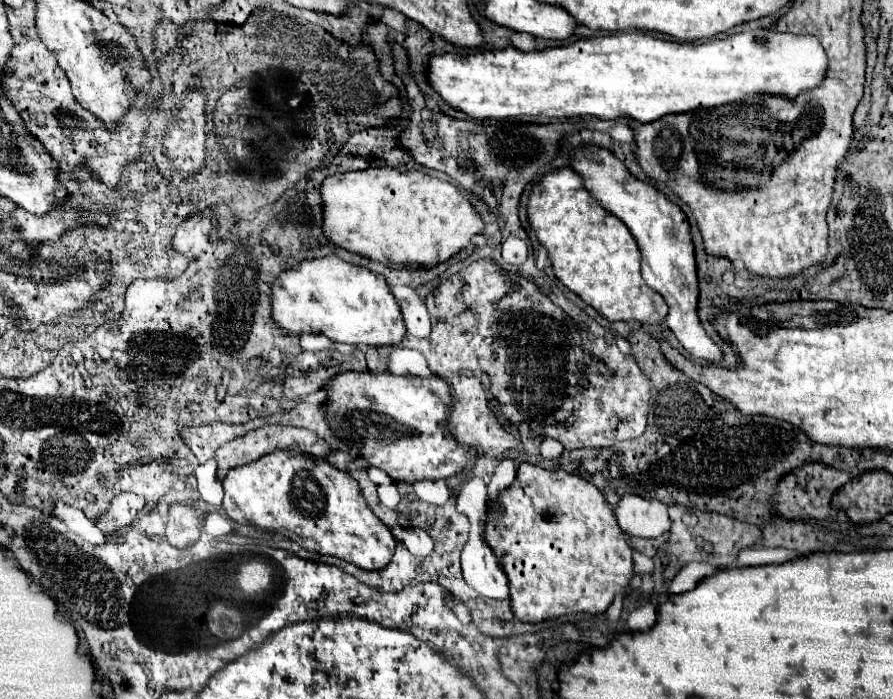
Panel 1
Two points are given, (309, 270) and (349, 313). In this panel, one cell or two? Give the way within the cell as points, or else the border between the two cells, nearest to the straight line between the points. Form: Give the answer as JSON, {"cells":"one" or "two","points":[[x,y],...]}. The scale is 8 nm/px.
{"cells":"one","points":[[329,293]]}

